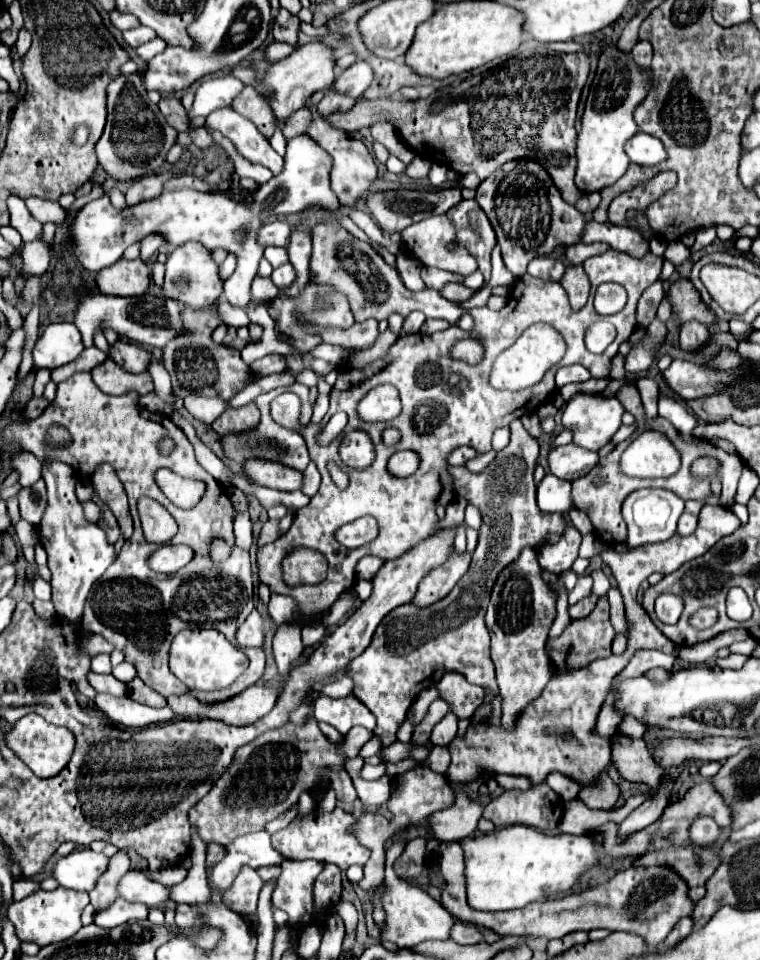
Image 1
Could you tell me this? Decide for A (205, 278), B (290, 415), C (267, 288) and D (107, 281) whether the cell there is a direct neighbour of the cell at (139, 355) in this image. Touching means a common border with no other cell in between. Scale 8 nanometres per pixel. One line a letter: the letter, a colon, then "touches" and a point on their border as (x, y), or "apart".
A: apart
B: apart
C: apart
D: apart

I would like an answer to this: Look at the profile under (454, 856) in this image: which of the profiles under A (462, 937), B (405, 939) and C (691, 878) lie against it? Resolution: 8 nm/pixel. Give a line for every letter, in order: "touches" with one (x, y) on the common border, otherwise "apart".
A: touches (468, 923)
B: touches (447, 910)
C: touches (665, 867)

